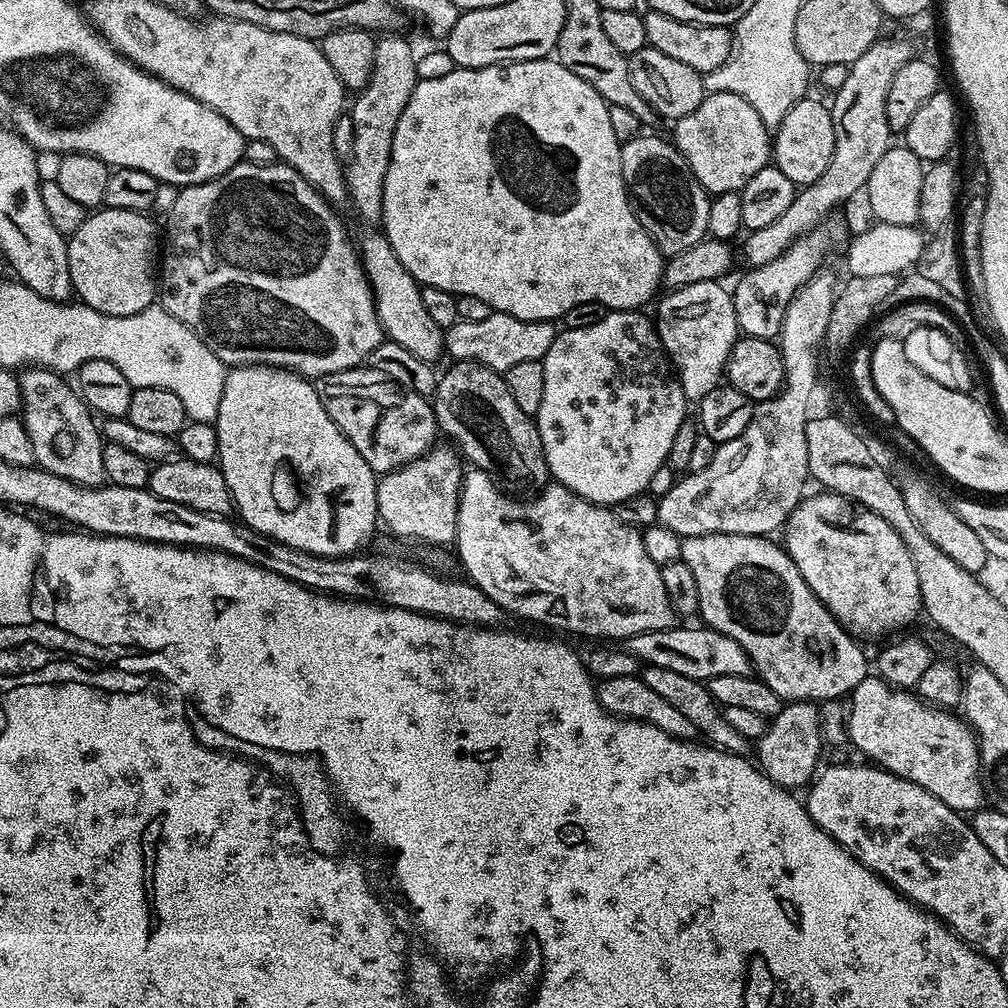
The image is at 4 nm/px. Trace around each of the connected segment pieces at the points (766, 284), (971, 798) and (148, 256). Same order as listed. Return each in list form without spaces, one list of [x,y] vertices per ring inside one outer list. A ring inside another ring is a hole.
[[[829,218],[820,227],[815,228],[806,236],[794,241],[787,250],[774,262],[766,262],[766,266],[751,268],[745,271],[745,276],[731,289],[734,302],[734,314],[741,333],[754,338],[775,341],[780,334],[780,327],[786,314],[786,306],[812,281],[812,277],[821,271],[824,255],[832,248],[832,240],[836,240],[843,230],[844,224],[837,218]]]
[[[870,674],[850,693],[846,723],[850,744],[869,756],[864,758],[873,765],[930,790],[934,798],[961,814],[985,807],[976,733],[955,711],[937,708],[903,688],[889,688],[885,680]]]
[[[106,207],[85,215],[82,226],[67,237],[70,282],[79,303],[111,316],[129,316],[153,307],[162,240],[156,237],[156,224],[150,217]]]

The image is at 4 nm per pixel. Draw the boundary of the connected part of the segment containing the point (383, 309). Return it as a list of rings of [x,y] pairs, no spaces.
[[[376,230],[358,240],[358,255],[360,263],[364,265],[364,273],[368,275],[368,283],[372,285],[372,297],[376,300],[376,313],[385,337],[410,350],[414,358],[422,358],[422,362],[435,365],[436,359],[445,355],[445,329],[440,328],[426,312],[426,307],[422,304],[421,285],[416,283],[406,266],[398,262],[383,231]]]

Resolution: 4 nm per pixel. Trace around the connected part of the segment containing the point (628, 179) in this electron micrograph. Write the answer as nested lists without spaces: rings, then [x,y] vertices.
[[[641,134],[620,145],[622,178],[638,222],[650,234],[665,257],[690,250],[708,236],[709,193],[694,178],[686,158],[671,139]]]

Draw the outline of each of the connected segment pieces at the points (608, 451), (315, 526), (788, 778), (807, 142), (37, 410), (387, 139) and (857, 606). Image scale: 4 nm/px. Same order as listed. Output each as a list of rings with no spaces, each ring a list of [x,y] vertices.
[[[610,310],[606,314],[606,318],[602,318],[602,322],[598,322],[595,326],[564,328],[557,331],[554,346],[550,346],[550,350],[546,350],[542,361],[546,383],[542,394],[542,406],[538,406],[538,414],[534,419],[538,434],[542,438],[542,450],[546,454],[549,477],[555,483],[566,486],[571,492],[586,498],[592,504],[615,506],[618,502],[626,502],[626,498],[634,498],[647,493],[650,477],[658,471],[658,466],[668,462],[670,445],[674,442],[674,434],[678,434],[678,426],[686,423],[684,391],[680,381],[676,378],[667,354],[664,352],[660,335],[656,333],[655,323],[649,317],[647,320],[643,316],[644,314],[640,310]]]
[[[241,364],[233,367],[228,372],[228,377],[222,390],[222,402],[218,406],[218,418],[215,420],[216,433],[218,434],[218,467],[226,478],[228,492],[232,495],[234,512],[237,517],[258,534],[268,536],[271,540],[282,542],[286,546],[294,546],[298,550],[306,550],[310,554],[319,556],[351,556],[359,553],[364,544],[372,536],[372,531],[378,528],[378,513],[376,510],[376,482],[377,473],[354,450],[354,446],[334,426],[334,418],[326,414],[322,406],[322,398],[318,398],[315,383],[311,379],[299,376],[297,372],[290,372],[286,368],[271,368],[265,364]]]
[[[789,701],[785,703],[778,715],[774,716],[765,727],[765,732],[756,742],[760,770],[782,788],[796,790],[796,787],[805,787],[815,775],[819,758],[824,750],[823,736],[820,730],[819,705],[815,701]]]
[[[805,98],[790,106],[790,114],[774,130],[771,159],[775,168],[782,170],[790,182],[803,186],[822,178],[830,158],[834,158],[834,122],[829,105]]]
[[[28,366],[19,373],[20,389],[24,399],[22,419],[26,426],[26,434],[30,434],[30,442],[34,446],[34,458],[39,467],[50,474],[58,474],[58,478],[66,478],[70,482],[78,482],[87,488],[98,488],[105,483],[104,467],[102,466],[102,450],[106,440],[101,435],[101,429],[94,419],[94,413],[83,400],[79,391],[71,383],[67,384],[65,377],[49,368]]]
[[[384,34],[377,39],[374,50],[374,70],[366,88],[359,89],[356,101],[351,101],[350,115],[353,122],[353,154],[346,164],[348,200],[364,220],[381,219],[382,190],[386,170],[390,166],[390,150],[394,142],[394,130],[410,94],[414,94],[417,82],[417,53],[400,36]]]
[[[820,490],[817,493],[817,496],[805,495],[782,529],[782,546],[798,566],[798,574],[802,574],[806,586],[828,607],[828,613],[853,637],[880,636],[906,627],[922,612],[918,574],[914,574],[910,550],[906,550],[895,530],[874,513],[862,510],[860,505],[836,492]]]

